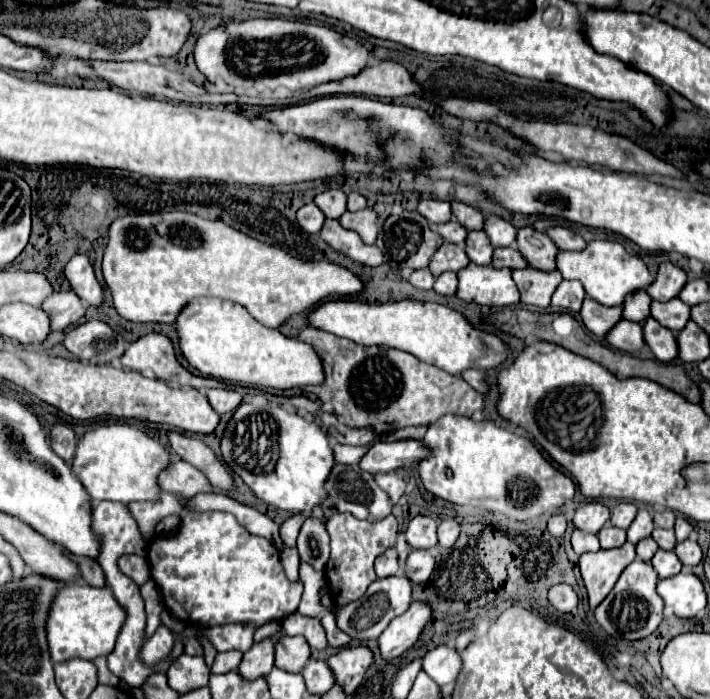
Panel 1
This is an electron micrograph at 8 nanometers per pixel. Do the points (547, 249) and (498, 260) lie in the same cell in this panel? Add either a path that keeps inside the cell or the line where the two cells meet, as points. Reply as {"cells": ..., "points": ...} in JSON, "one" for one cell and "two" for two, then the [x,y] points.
{"cells":"two","points":[[514,246],[518,249],[518,252],[520,252],[520,254],[522,254],[522,256],[526,259],[528,267]]}

